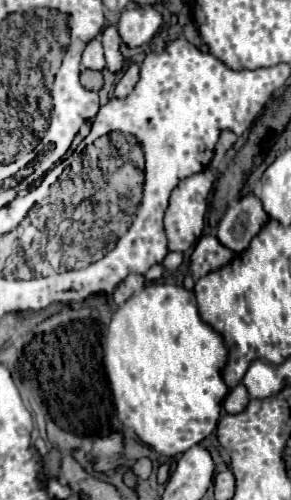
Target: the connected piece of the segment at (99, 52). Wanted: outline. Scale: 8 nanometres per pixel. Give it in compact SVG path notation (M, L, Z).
M95 38L89 42L89 46L85 48L83 52L83 60L81 60L83 68L87 70L105 70L107 62L105 62L105 56L103 56L103 46L101 46L101 38Z

